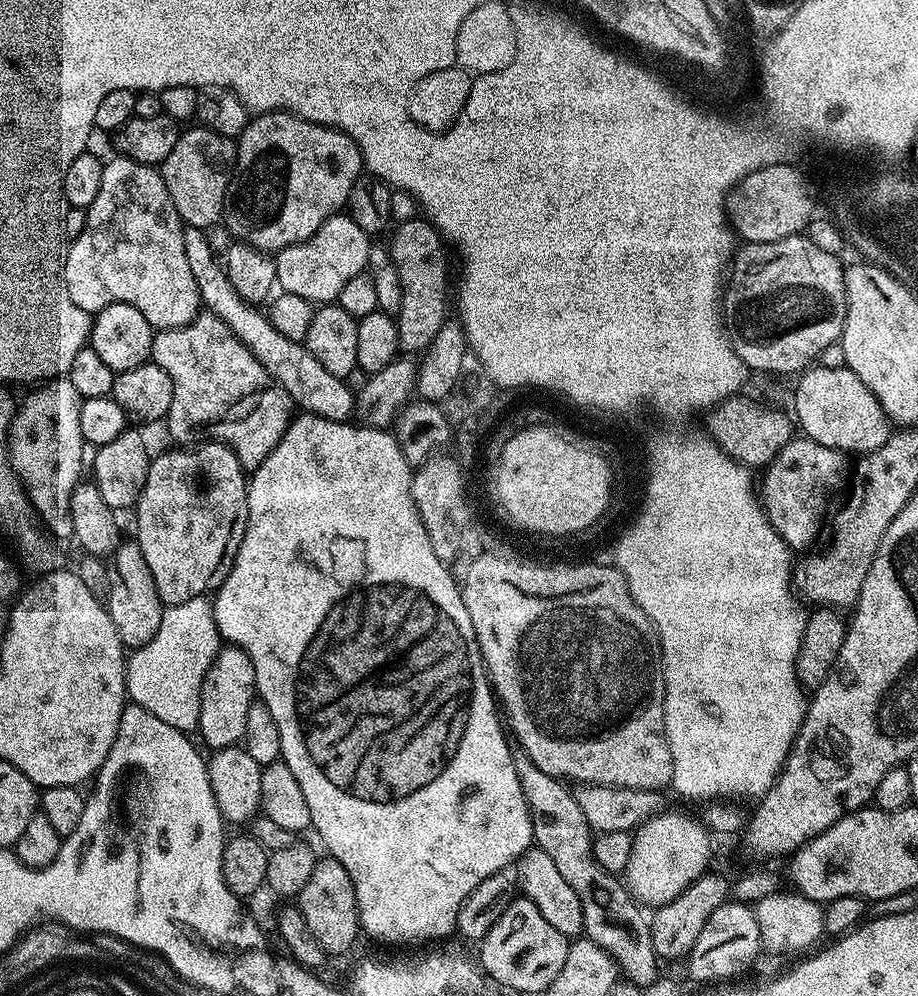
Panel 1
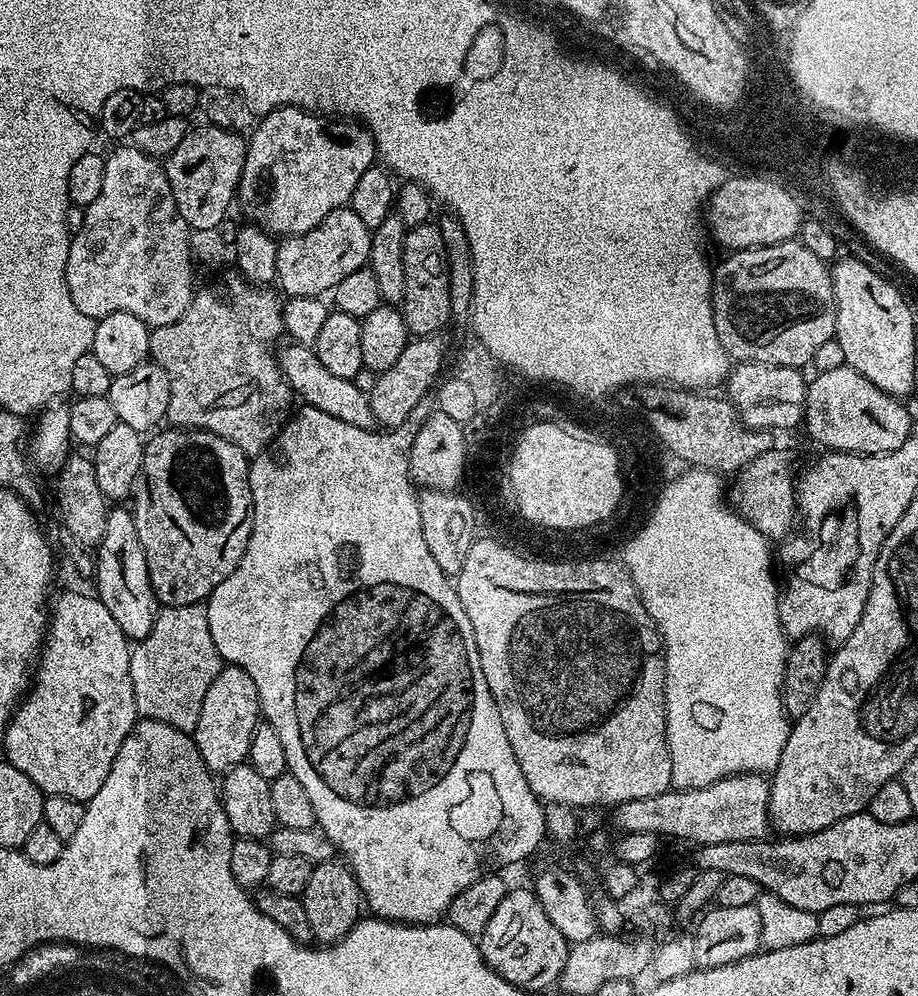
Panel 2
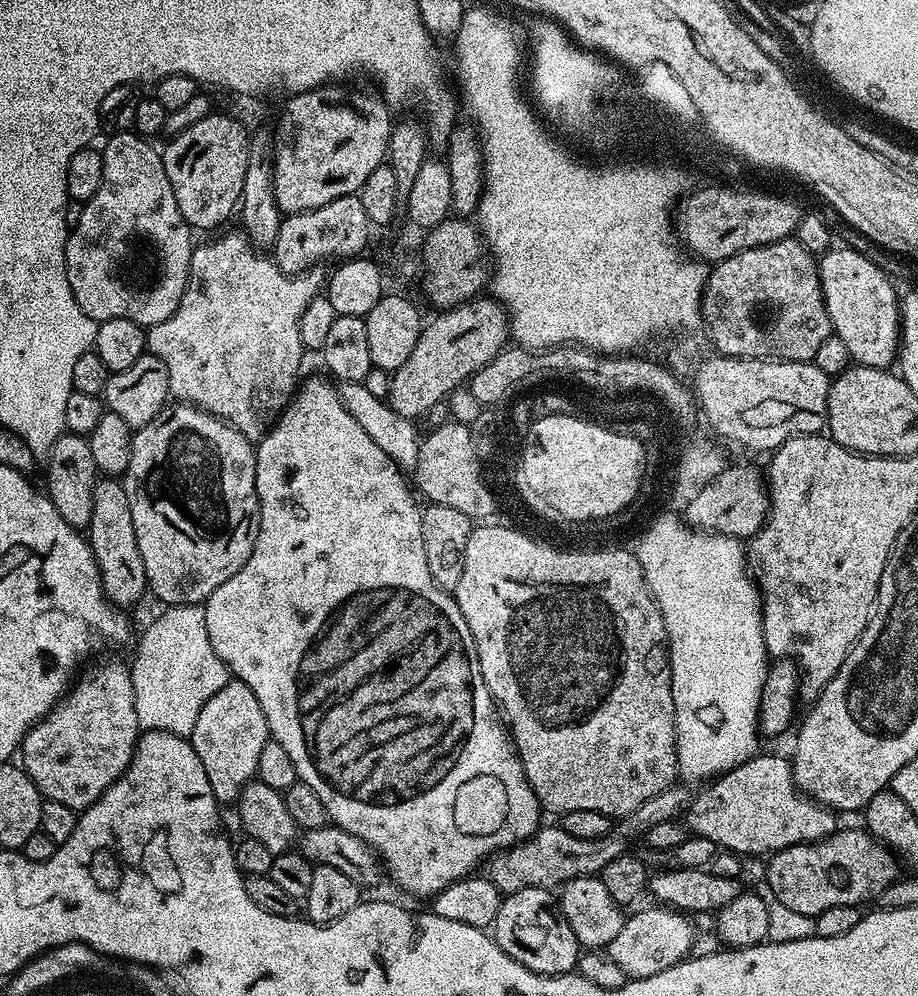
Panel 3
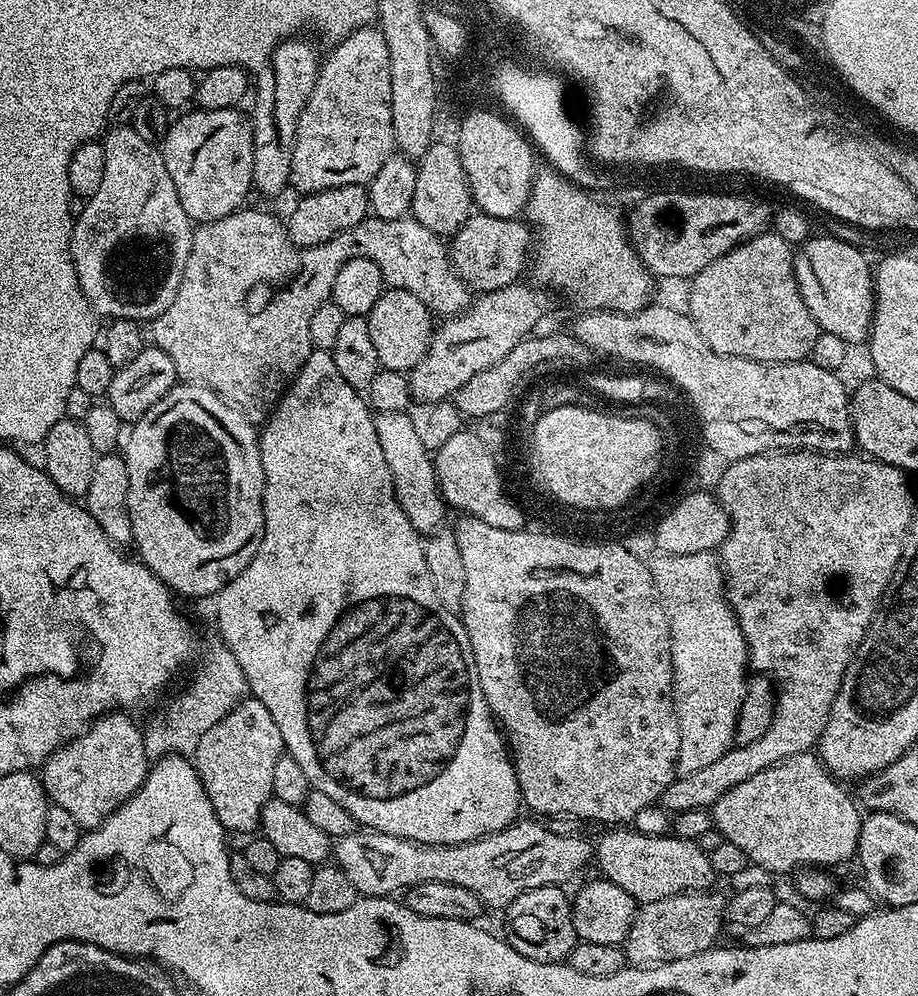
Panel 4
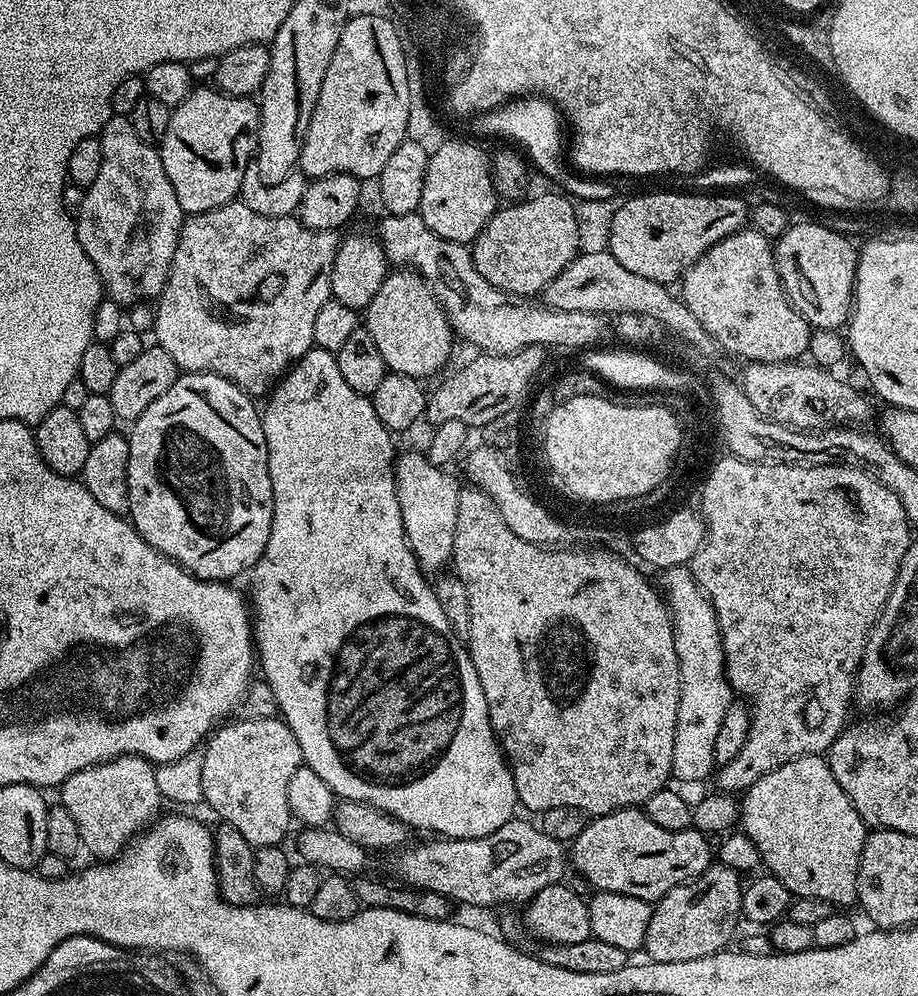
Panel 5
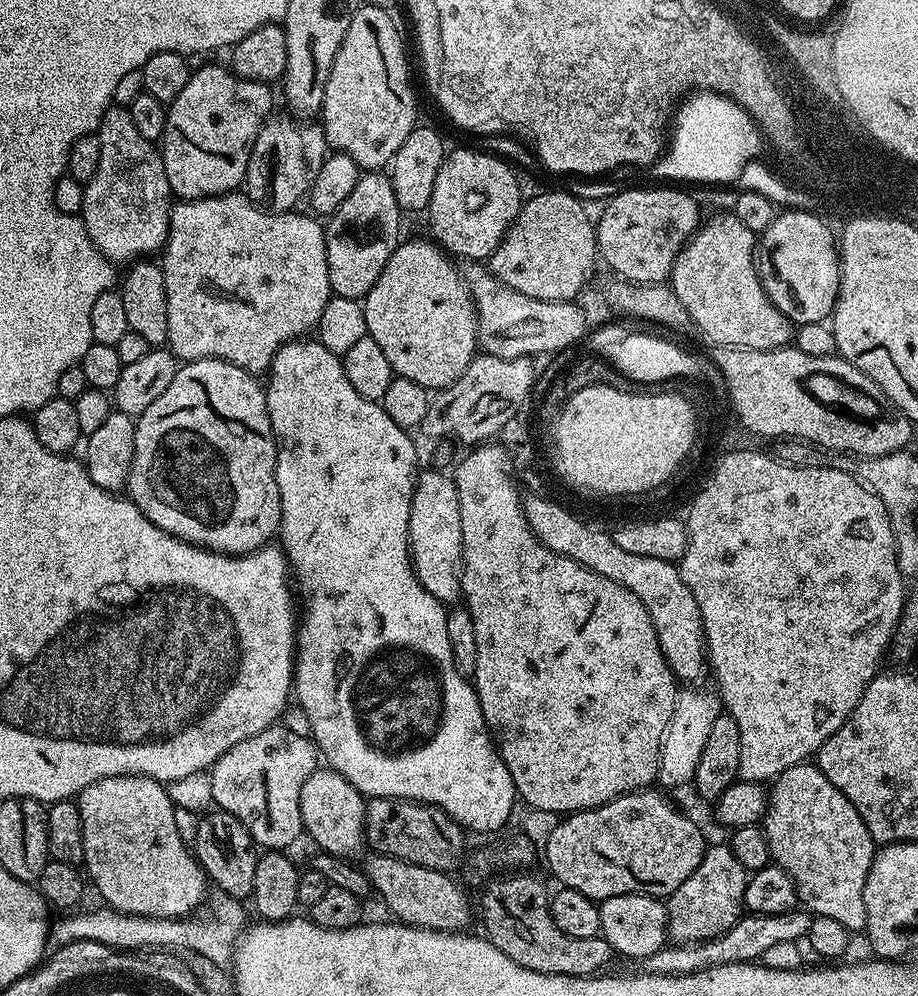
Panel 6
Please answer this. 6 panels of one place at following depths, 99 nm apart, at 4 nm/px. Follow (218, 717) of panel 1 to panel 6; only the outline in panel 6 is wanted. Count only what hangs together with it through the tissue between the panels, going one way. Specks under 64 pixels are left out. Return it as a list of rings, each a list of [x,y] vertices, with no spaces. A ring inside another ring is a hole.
[[[285,726],[267,728],[226,750],[226,754],[222,754],[218,762],[212,765],[210,775],[214,790],[213,805],[221,812],[234,814],[234,818],[238,818],[242,826],[246,826],[246,830],[261,849],[288,850],[304,832],[298,798],[302,794],[302,785],[306,783],[306,778],[310,778],[317,767],[318,749],[309,737],[296,734]]]

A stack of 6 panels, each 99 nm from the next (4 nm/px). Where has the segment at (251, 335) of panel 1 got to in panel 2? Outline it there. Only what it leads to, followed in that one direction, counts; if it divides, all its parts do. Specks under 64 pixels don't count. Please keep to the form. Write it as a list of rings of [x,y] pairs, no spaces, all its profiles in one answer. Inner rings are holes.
[[[285,343],[284,349],[279,349],[278,359],[280,369],[286,378],[286,382],[292,387],[293,393],[297,397],[304,399],[303,403],[310,408],[317,408],[326,414],[330,414],[340,421],[346,422],[349,426],[358,426],[359,428],[377,427],[376,419],[372,413],[372,407],[368,401],[368,393],[358,390],[352,380],[338,378],[318,362],[318,354],[315,347],[307,344]]]

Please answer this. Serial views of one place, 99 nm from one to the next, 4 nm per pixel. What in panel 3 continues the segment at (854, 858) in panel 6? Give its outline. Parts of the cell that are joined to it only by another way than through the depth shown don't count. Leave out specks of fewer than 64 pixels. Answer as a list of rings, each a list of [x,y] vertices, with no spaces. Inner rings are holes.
[[[751,756],[745,764],[732,768],[722,776],[717,776],[700,793],[691,797],[686,809],[686,827],[693,836],[708,838],[717,849],[735,852],[741,857],[763,856],[768,858],[773,853],[795,844],[812,844],[824,840],[838,828],[837,813],[824,807],[811,796],[805,796],[797,788],[792,777],[792,765],[780,756]]]

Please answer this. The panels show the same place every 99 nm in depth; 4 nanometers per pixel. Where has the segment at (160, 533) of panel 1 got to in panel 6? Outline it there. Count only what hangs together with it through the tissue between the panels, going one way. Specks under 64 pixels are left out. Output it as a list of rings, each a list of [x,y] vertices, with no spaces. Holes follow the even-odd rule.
[[[190,360],[181,363],[174,374],[174,382],[166,386],[166,390],[140,416],[135,417],[136,433],[134,434],[134,462],[128,475],[126,495],[128,499],[142,510],[142,514],[150,522],[154,522],[162,530],[172,536],[189,541],[209,550],[223,552],[230,556],[239,556],[264,547],[279,533],[282,518],[282,502],[278,494],[276,481],[276,439],[270,426],[268,413],[268,397],[262,384],[259,384],[253,373],[242,370],[225,360]]]

